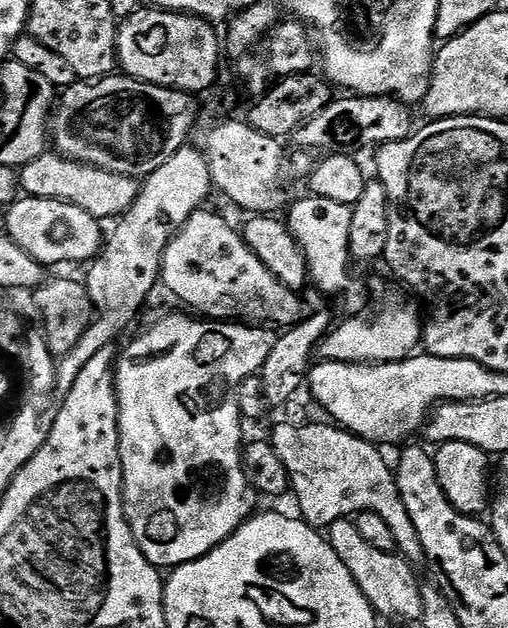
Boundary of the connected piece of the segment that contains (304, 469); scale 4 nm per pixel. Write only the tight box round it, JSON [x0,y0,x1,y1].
[270,422,426,565]

